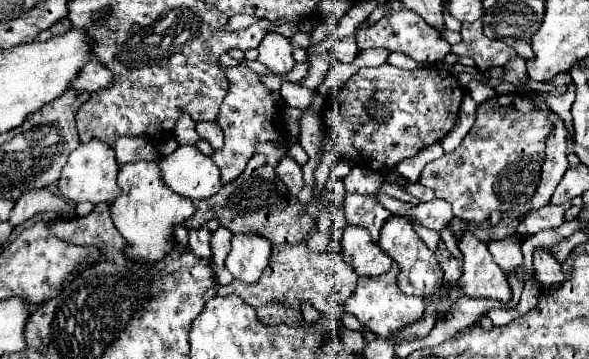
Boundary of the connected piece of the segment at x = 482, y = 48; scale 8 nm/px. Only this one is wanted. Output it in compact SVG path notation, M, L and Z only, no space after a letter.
M482 21L464 23L460 35L462 41L458 45L452 45L450 53L458 57L472 57L480 73L488 73L488 69L492 67L502 67L512 57L516 57L516 51L512 47L484 37Z

